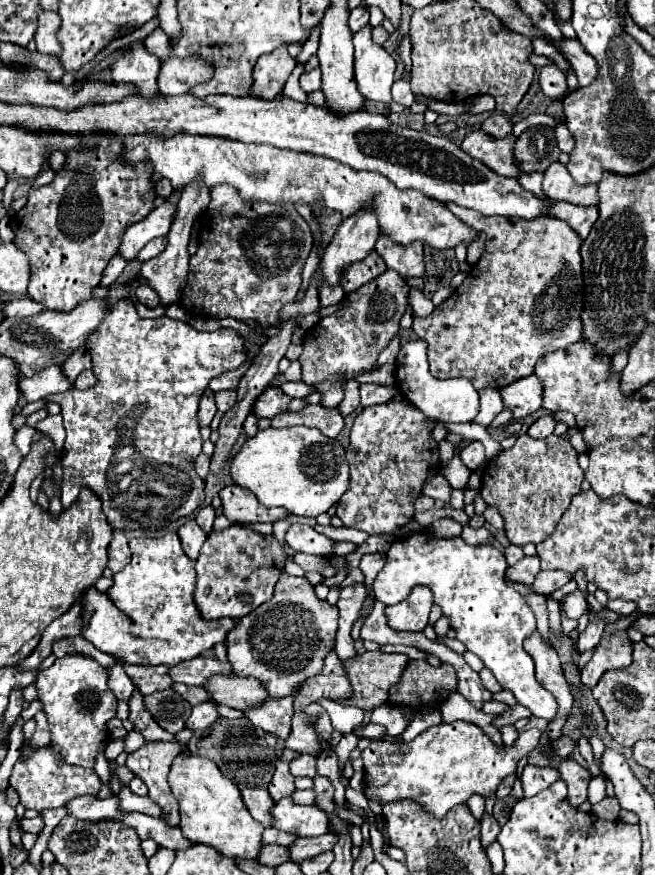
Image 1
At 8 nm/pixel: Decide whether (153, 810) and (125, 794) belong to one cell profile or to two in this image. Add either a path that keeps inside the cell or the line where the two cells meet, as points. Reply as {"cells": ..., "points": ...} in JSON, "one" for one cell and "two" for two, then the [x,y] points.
{"cells":"one","points":[[138,804]]}

